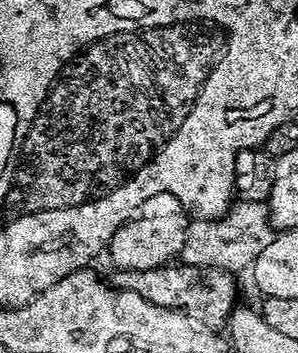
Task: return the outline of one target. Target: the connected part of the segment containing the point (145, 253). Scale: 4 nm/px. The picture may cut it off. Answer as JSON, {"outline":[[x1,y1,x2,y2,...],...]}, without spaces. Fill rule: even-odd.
{"outline":[[170,193,151,195,137,208,137,212,122,223,109,241,107,254,117,269,154,269,170,264,185,246,185,233,191,217,185,205]]}

